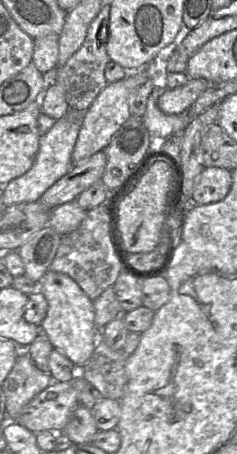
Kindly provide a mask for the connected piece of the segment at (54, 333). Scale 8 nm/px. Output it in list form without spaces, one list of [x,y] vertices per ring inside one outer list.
[[[50,270],[39,282],[39,290],[48,304],[40,331],[52,346],[71,360],[77,368],[84,366],[91,357],[98,340],[99,329],[95,325],[93,301],[71,277]]]

